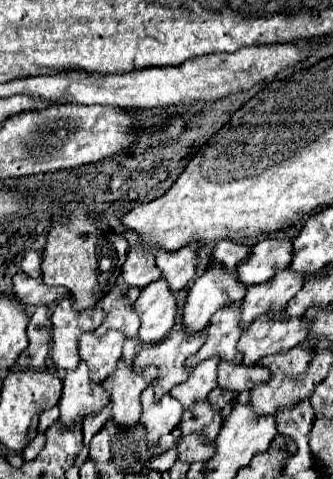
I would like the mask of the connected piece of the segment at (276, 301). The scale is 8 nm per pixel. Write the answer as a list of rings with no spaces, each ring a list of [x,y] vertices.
[[[291,268],[277,270],[269,282],[249,286],[247,296],[241,302],[241,320],[247,328],[257,316],[267,314],[269,310],[283,310],[287,302],[303,288],[305,274],[297,274]]]

